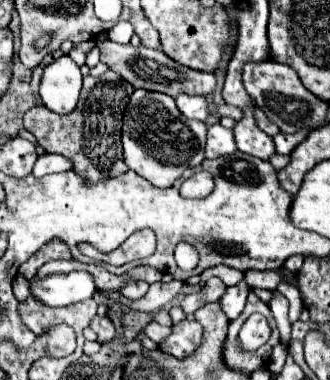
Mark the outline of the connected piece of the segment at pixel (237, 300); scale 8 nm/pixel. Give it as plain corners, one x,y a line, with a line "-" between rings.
246,280
226,288
226,294
220,298
220,304
222,304
222,310
226,310
230,320
234,320
234,318
238,318
242,314
248,292
250,292
250,288
248,288

